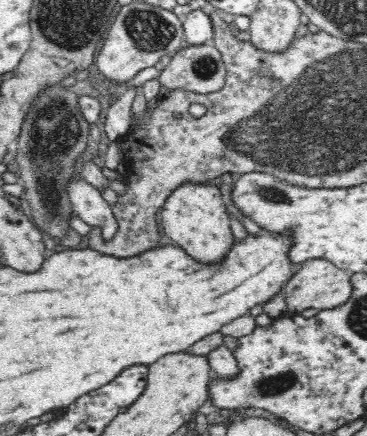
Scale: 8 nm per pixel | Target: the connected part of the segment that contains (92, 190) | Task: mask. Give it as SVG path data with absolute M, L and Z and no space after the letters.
M86 180L69 185L68 195L76 214L88 225L100 227L101 239L113 238L117 224L111 205L104 200L101 192Z

